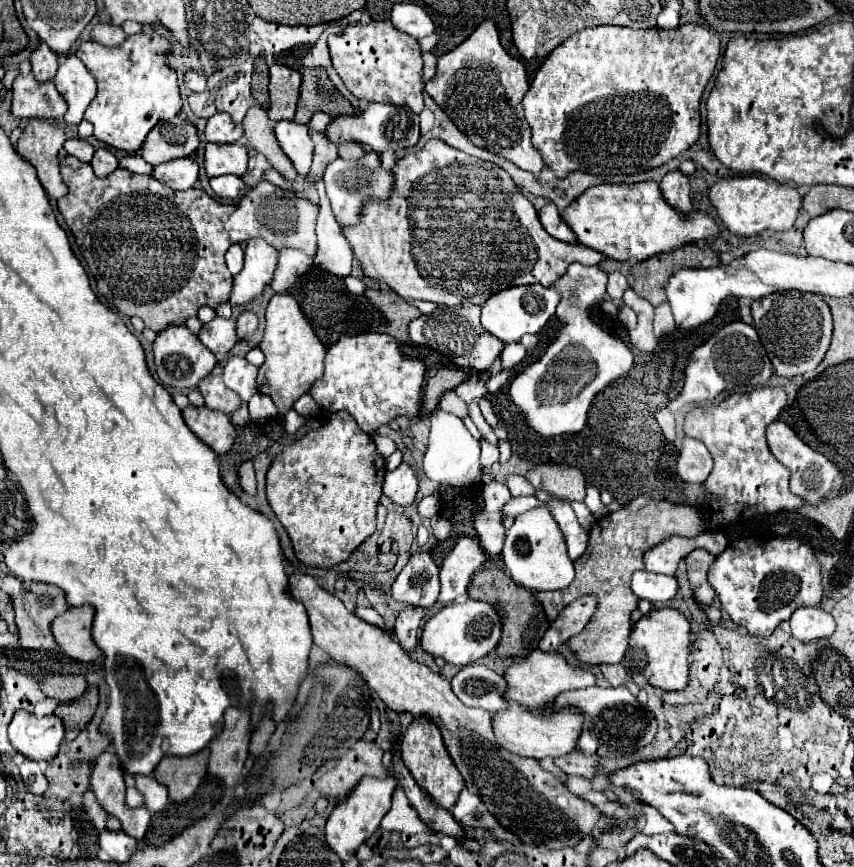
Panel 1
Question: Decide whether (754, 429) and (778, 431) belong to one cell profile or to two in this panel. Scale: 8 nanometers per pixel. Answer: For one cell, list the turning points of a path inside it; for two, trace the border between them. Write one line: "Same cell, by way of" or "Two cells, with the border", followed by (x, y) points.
Two cells, with the border (779, 420), (768, 425), (765, 432), (767, 444), (772, 455), (790, 470), (790, 489), (792, 493), (800, 496), (805, 504)

